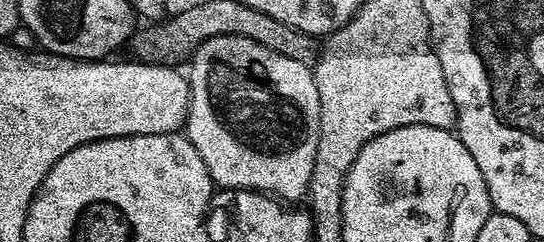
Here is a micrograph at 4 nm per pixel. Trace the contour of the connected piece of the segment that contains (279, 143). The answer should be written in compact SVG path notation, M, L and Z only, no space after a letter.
M213 36L213 40L205 40L205 44L201 44L201 48L197 48L191 55L190 66L191 107L187 110L185 133L193 148L197 148L197 156L205 160L205 168L209 172L212 183L216 187L224 186L229 192L253 190L274 196L287 204L302 203L306 199L309 180L313 176L313 160L317 156L317 136L321 120L321 100L317 96L317 84L312 67L301 60L289 60L289 56L281 56L265 48L265 44L257 44L257 40L245 40L245 36Z

